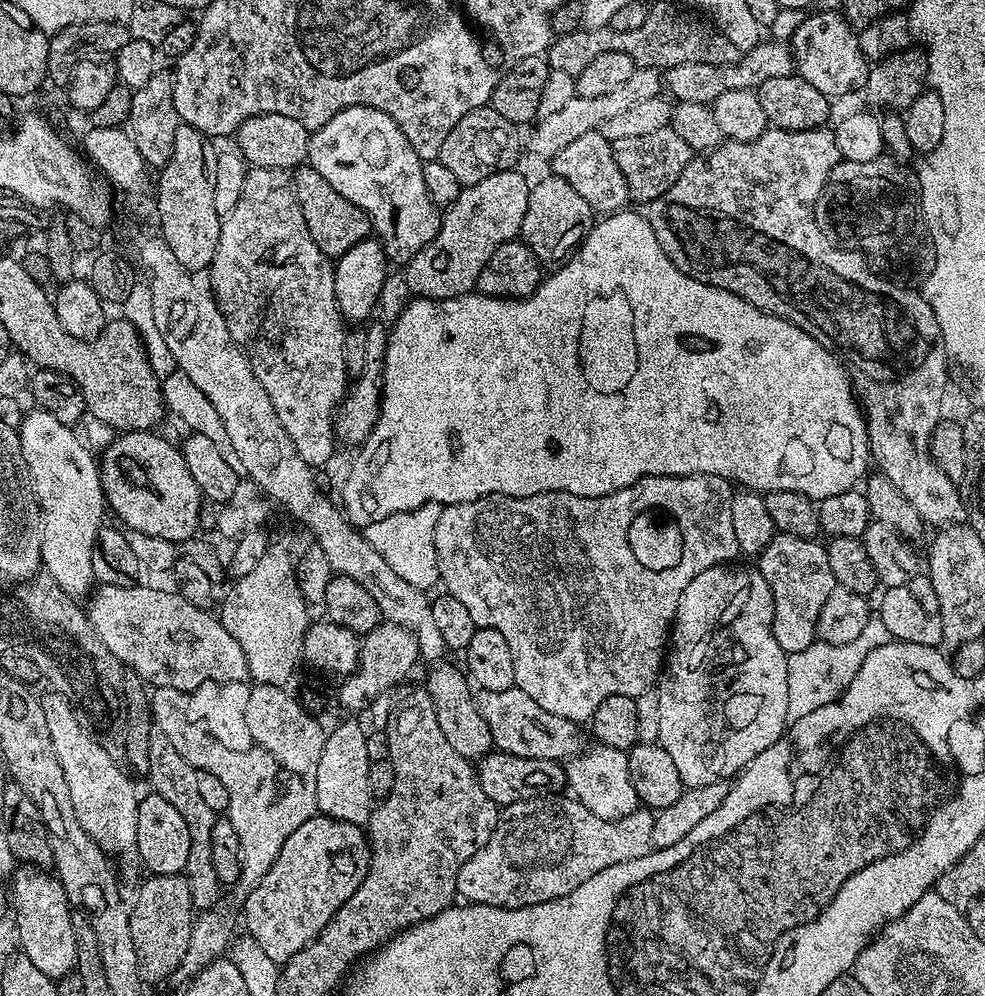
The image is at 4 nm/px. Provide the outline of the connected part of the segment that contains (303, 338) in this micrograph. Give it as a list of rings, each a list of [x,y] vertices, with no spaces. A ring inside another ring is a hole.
[[[249,167],[246,182],[242,182],[242,195],[239,196],[238,203],[234,206],[234,210],[230,210],[230,214],[223,217],[220,222],[218,250],[214,254],[214,262],[210,269],[210,275],[212,275],[210,291],[213,298],[216,299],[216,305],[220,307],[220,313],[226,318],[230,338],[234,338],[234,342],[248,357],[250,366],[254,370],[254,378],[258,378],[258,382],[262,382],[262,390],[266,390],[266,394],[270,394],[270,402],[274,402],[274,414],[278,414],[278,422],[282,422],[282,426],[286,426],[286,434],[290,434],[290,442],[294,442],[294,446],[298,446],[298,454],[302,454],[305,462],[313,466],[324,464],[328,459],[331,461],[338,448],[336,414],[350,383],[343,358],[346,321],[340,315],[338,298],[334,294],[333,267],[334,264],[330,257],[322,254],[322,250],[318,250],[318,242],[314,242],[314,238],[310,238],[310,230],[306,226],[306,218],[302,218],[302,206],[296,197],[291,175],[282,168]]]

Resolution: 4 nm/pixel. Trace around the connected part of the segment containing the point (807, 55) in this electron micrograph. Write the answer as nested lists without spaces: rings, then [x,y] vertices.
[[[839,11],[815,12],[808,14],[813,16],[806,17],[797,26],[796,33],[790,39],[795,71],[806,82],[810,82],[814,90],[822,90],[824,96],[844,96],[855,90],[856,75],[865,71],[865,54],[860,49],[857,33],[847,16]]]

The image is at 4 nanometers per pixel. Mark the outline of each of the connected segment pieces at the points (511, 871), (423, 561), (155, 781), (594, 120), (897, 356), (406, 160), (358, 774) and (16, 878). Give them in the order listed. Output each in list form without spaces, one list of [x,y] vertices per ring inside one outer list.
[[[541,794],[539,796],[532,796],[528,800],[519,800],[507,805],[501,811],[500,821],[496,823],[496,829],[492,831],[490,842],[486,842],[486,846],[482,846],[482,850],[475,852],[464,863],[462,870],[458,870],[456,895],[461,901],[469,904],[486,904],[488,906],[498,906],[499,908],[521,908],[522,906],[534,906],[538,902],[550,902],[554,898],[562,898],[566,894],[570,894],[570,890],[582,886],[582,882],[586,882],[586,878],[594,878],[594,874],[606,870],[606,866],[618,866],[618,862],[630,862],[634,858],[642,858],[646,854],[650,854],[654,851],[653,842],[654,815],[643,806],[637,806],[635,810],[623,816],[621,820],[603,820],[598,814],[590,814],[590,810],[586,810],[586,806],[582,806],[582,802],[578,802],[575,796],[571,794]]]
[[[423,504],[421,508],[415,508],[409,512],[395,512],[382,522],[374,522],[363,529],[362,535],[386,562],[410,586],[421,590],[429,590],[440,580],[440,571],[438,570],[438,554],[434,550],[434,526],[438,526],[438,514],[441,505]]]
[[[154,734],[150,738],[150,766],[146,779],[152,783],[151,791],[155,795],[166,798],[166,802],[171,802],[176,807],[178,814],[182,814],[182,819],[186,821],[186,830],[190,830],[190,855],[186,858],[183,875],[190,886],[193,909],[207,910],[217,907],[221,903],[222,885],[218,870],[214,870],[212,831],[218,816],[210,810],[210,806],[206,806],[206,802],[202,802],[202,794],[198,790],[198,769],[186,762],[186,758],[182,758],[182,754],[174,750],[174,746],[170,746],[170,738]]]
[[[637,68],[634,74],[622,86],[615,90],[609,90],[607,94],[598,94],[598,98],[582,98],[575,96],[566,102],[566,106],[559,108],[555,114],[543,116],[535,121],[532,133],[527,133],[526,148],[536,156],[545,156],[551,158],[558,154],[558,150],[574,142],[574,138],[582,138],[582,134],[594,132],[599,129],[610,118],[616,118],[626,110],[635,108],[637,104],[646,102],[646,98],[654,98],[661,95],[662,76],[655,68]]]
[[[769,126],[759,138],[750,142],[725,139],[711,152],[705,152],[693,158],[686,166],[686,170],[682,170],[678,182],[674,182],[674,186],[670,186],[670,190],[666,190],[666,194],[654,198],[646,205],[650,230],[654,230],[654,238],[658,238],[658,246],[662,246],[666,258],[670,258],[670,262],[674,262],[674,266],[678,266],[678,270],[682,270],[690,278],[694,278],[698,282],[706,282],[710,286],[718,286],[730,294],[738,294],[738,298],[758,306],[758,310],[774,314],[778,318],[788,320],[794,326],[806,330],[806,334],[810,334],[818,342],[829,346],[835,345],[839,355],[851,365],[852,385],[858,395],[864,421],[868,423],[870,456],[875,463],[876,460],[880,463],[879,475],[890,478],[890,482],[894,482],[894,486],[898,486],[898,490],[902,490],[902,494],[906,494],[906,498],[910,498],[914,510],[918,510],[925,525],[947,526],[955,524],[963,521],[966,516],[963,495],[957,481],[951,480],[946,474],[946,470],[942,470],[942,466],[938,466],[938,462],[932,457],[932,435],[942,419],[940,411],[944,408],[944,395],[948,392],[948,364],[950,365],[948,348],[944,344],[940,322],[930,306],[930,302],[917,289],[915,292],[912,288],[903,288],[902,285],[895,284],[894,281],[887,280],[884,276],[879,276],[871,268],[873,265],[870,263],[869,257],[851,247],[841,246],[816,221],[816,203],[826,186],[826,178],[832,167],[840,163],[841,159],[840,151],[836,148],[836,133],[828,126],[811,128],[810,130],[782,130]]]
[[[366,106],[334,114],[326,126],[311,133],[307,163],[342,198],[350,198],[371,218],[375,235],[393,265],[409,264],[438,234],[442,212],[426,194],[421,158],[390,114]]]
[[[348,718],[345,724],[329,731],[324,737],[322,758],[318,761],[318,802],[317,809],[323,815],[336,820],[345,820],[351,824],[367,825],[368,817],[374,807],[370,790],[370,766],[367,757],[365,730],[355,724],[355,719]]]
[[[20,866],[10,876],[10,904],[17,924],[19,951],[35,968],[42,970],[51,980],[61,980],[74,971],[76,966],[76,943],[72,925],[73,907],[68,903],[66,890],[51,871],[36,866]]]

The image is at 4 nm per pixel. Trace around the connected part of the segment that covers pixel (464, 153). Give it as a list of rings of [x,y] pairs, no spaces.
[[[491,106],[475,108],[446,134],[438,159],[458,178],[462,186],[482,182],[490,174],[510,172],[517,167],[516,159],[522,152],[522,132],[517,125],[510,123],[498,110]]]

